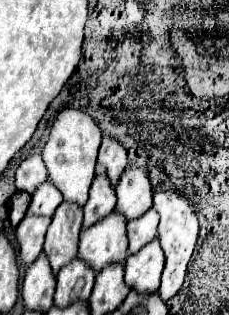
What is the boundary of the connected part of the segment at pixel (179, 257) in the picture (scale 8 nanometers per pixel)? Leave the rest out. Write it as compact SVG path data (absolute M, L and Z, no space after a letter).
M166 189L166 191L156 191L154 193L154 209L160 213L160 225L158 225L158 235L160 235L160 243L166 255L166 267L162 273L162 285L160 285L160 297L162 299L172 299L184 283L186 277L186 267L190 263L194 245L198 241L198 217L196 211L192 207L192 203L188 201L186 195L182 195L176 189Z

